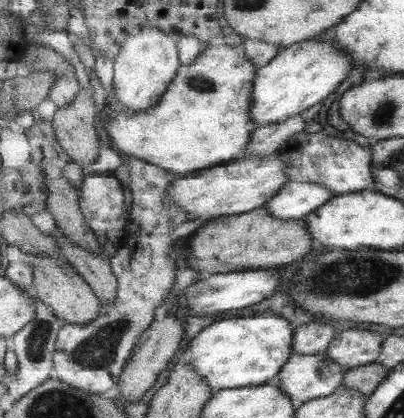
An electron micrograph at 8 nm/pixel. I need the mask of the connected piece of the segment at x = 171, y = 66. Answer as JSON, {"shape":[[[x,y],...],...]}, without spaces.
{"shape":[[[147,26],[139,34],[129,38],[116,56],[114,66],[114,88],[122,107],[147,112],[159,106],[161,98],[168,92],[169,85],[177,76],[182,65],[178,42],[159,28]]]}

